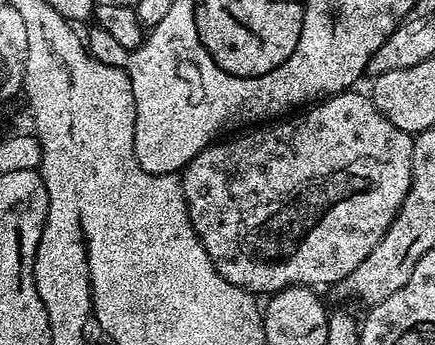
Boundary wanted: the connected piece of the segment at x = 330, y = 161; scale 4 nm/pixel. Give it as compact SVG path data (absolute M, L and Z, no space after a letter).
M349 88L342 94L333 94L309 105L300 112L305 114L300 114L297 118L288 118L285 122L273 121L271 124L249 129L252 130L249 134L240 134L233 142L213 141L211 146L207 146L202 153L195 154L184 167L182 185L192 227L202 248L206 248L214 268L223 278L230 280L230 284L240 286L256 296L261 296L260 294L271 296L277 290L285 290L288 286L335 287L337 282L350 276L350 272L354 272L354 268L358 268L358 264L362 264L362 260L366 260L370 252L374 252L374 244L378 244L378 240L382 240L382 236L390 228L396 213L400 210L400 205L406 200L408 189L412 187L414 138L402 128L390 124L390 120L382 116L382 112L367 93L355 94L356 92L355 89Z

